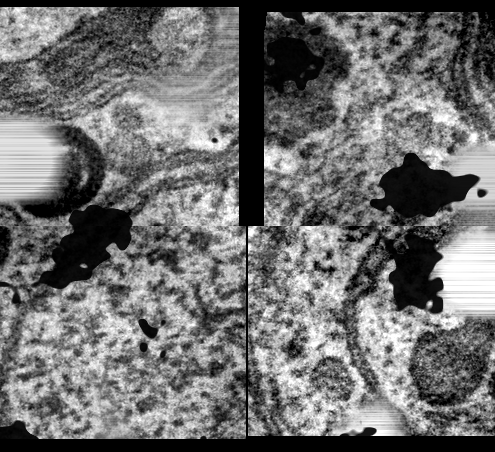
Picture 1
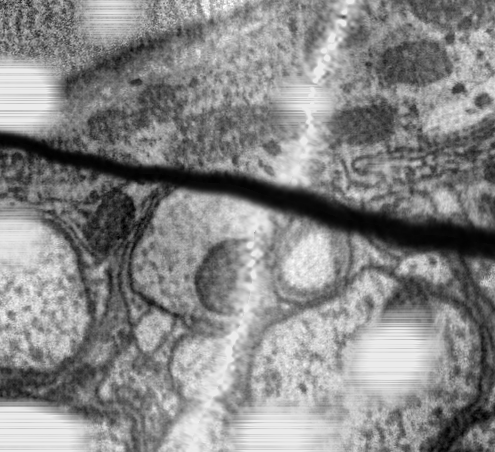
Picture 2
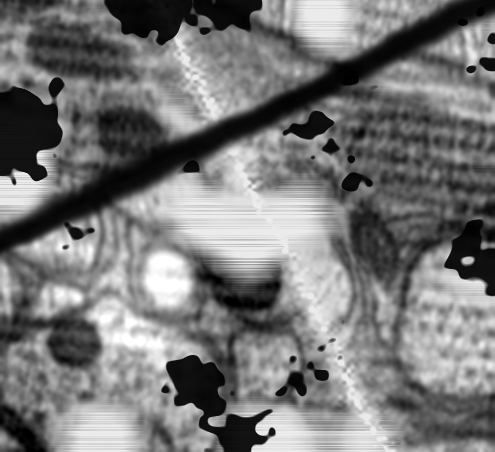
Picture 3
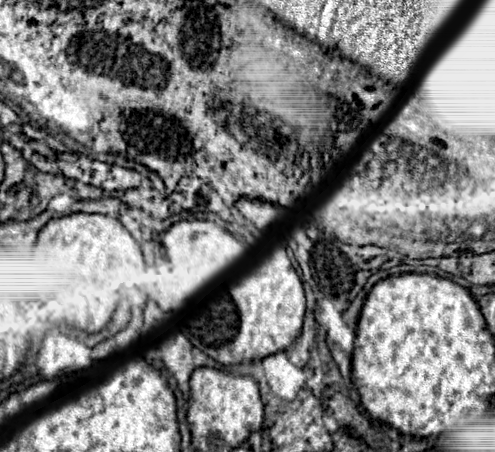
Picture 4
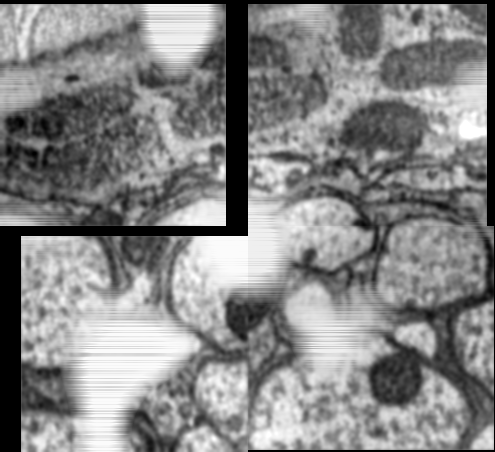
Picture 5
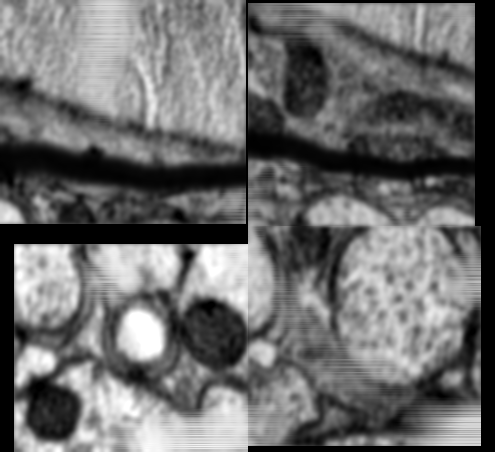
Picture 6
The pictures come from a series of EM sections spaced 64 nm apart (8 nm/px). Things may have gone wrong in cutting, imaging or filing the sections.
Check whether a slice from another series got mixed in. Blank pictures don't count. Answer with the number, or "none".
1

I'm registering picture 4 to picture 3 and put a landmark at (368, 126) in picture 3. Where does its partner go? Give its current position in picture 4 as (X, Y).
(379, 160)

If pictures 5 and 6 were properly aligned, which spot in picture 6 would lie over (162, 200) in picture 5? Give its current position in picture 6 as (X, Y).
(14, 185)

